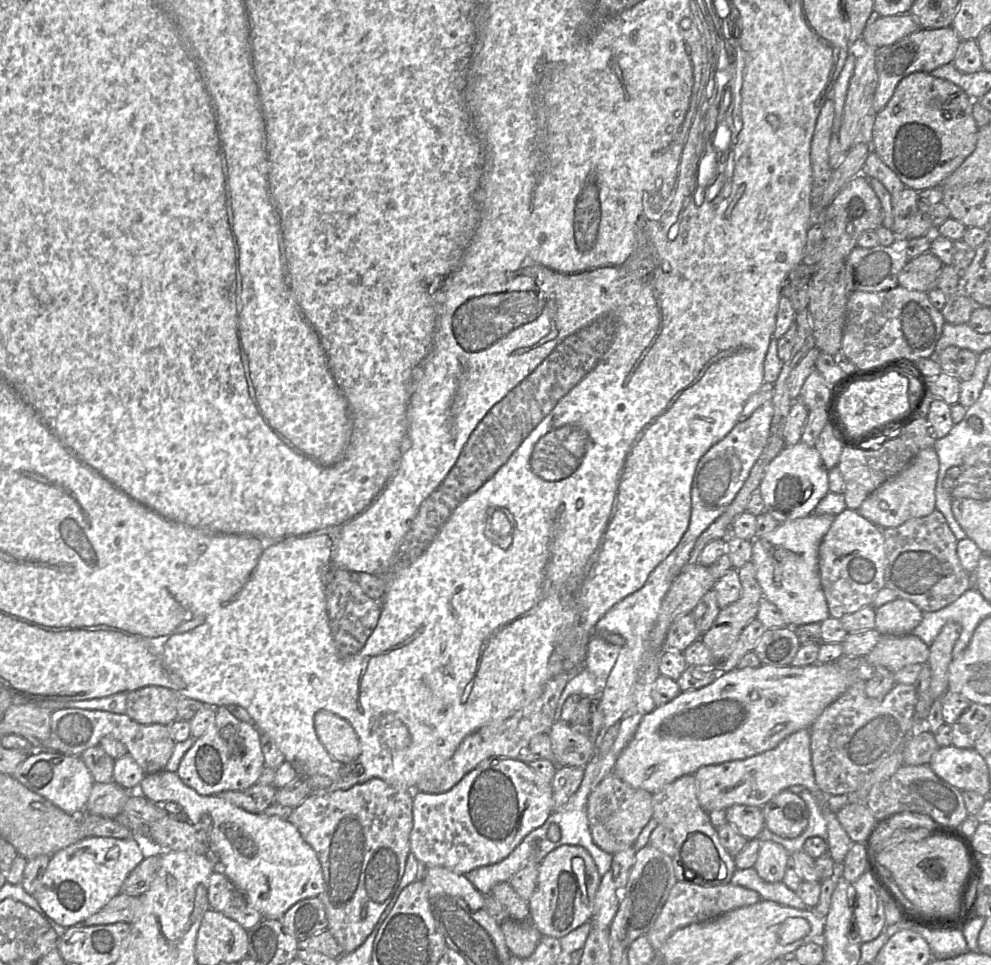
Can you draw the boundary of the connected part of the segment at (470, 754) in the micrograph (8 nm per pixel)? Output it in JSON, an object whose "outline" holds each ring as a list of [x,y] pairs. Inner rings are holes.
{"outline":[[[562,673],[555,676],[545,684],[541,696],[531,704],[502,720],[484,726],[466,736],[453,756],[441,766],[422,777],[413,792],[419,791],[431,794],[444,793],[452,789],[478,764],[490,757],[517,759],[521,750],[528,745],[529,740],[534,736],[549,732],[555,722],[555,711],[561,693],[573,674],[575,673]]]}

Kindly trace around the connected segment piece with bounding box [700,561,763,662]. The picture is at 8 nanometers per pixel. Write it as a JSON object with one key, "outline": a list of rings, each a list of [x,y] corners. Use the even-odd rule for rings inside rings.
{"outline":[[[748,561],[737,570],[742,585],[740,598],[722,608],[711,628],[700,638],[716,662],[732,652],[744,628],[756,618],[763,596],[754,564]]]}

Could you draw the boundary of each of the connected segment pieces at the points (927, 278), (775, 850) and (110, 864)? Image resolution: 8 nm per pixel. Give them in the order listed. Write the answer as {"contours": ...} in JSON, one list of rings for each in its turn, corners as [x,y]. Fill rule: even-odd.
{"contours":[[[[931,251],[910,259],[898,276],[899,286],[912,291],[928,293],[936,288],[943,267],[942,261]]],[[[762,840],[754,864],[758,875],[766,882],[782,882],[790,854],[778,843]]],[[[85,837],[50,857],[33,897],[56,923],[65,928],[75,926],[120,894],[126,877],[144,859],[134,838]]]]}

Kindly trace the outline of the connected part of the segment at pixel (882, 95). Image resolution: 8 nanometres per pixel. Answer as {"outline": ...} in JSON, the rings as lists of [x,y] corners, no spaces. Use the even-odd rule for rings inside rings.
{"outline":[[[952,27],[918,29],[892,45],[876,50],[878,85],[872,103],[872,113],[879,113],[889,102],[899,82],[914,72],[930,73],[934,69],[952,63],[961,43]]]}

